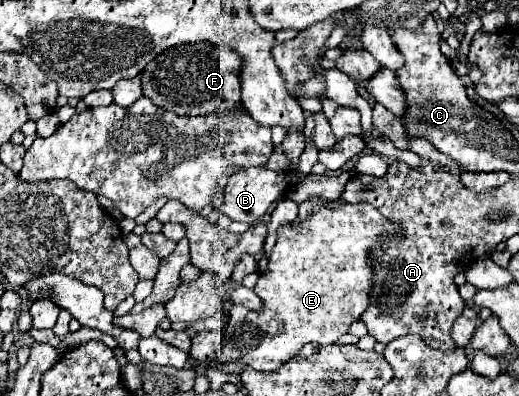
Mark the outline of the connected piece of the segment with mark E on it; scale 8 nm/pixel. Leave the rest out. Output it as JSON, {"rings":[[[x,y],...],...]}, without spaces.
{"rings":[[[345,203],[337,207],[317,205],[299,225],[279,227],[267,271],[259,275],[253,287],[263,307],[251,311],[233,305],[223,329],[219,359],[227,375],[239,375],[247,365],[243,359],[227,359],[231,349],[243,347],[243,353],[253,353],[253,369],[257,371],[275,371],[293,359],[307,343],[337,343],[371,303],[375,283],[373,267],[377,263],[373,255],[375,249],[383,249],[389,241],[401,241],[403,237],[403,227],[385,219],[369,203]]]}

